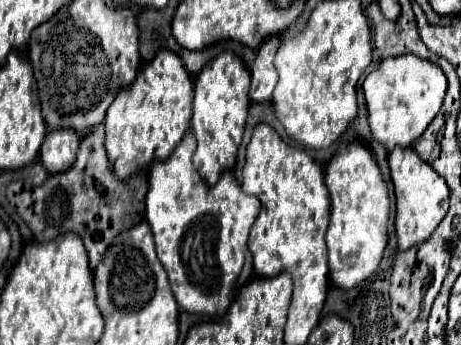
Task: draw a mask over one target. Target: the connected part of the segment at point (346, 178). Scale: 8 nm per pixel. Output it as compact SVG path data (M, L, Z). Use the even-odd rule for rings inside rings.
M346 143L326 165L326 187L330 193L330 225L326 231L330 279L342 289L352 289L378 269L384 255L390 209L388 185L370 151L364 145Z

